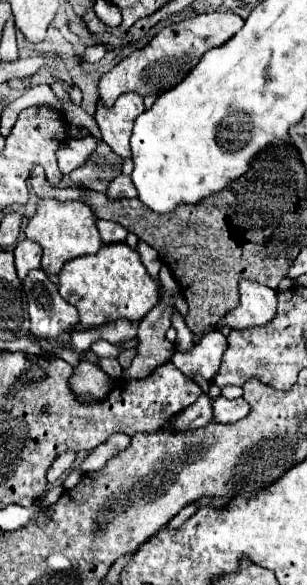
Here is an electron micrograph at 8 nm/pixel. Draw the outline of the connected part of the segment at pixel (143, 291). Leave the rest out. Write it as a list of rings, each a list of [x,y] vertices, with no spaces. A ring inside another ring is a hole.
[[[118,243],[118,245],[102,245],[96,255],[84,255],[66,261],[60,271],[60,295],[78,309],[80,325],[94,329],[98,325],[112,323],[122,317],[140,321],[158,303],[158,285],[152,281],[146,267],[142,265],[138,251],[134,251],[128,243]]]

